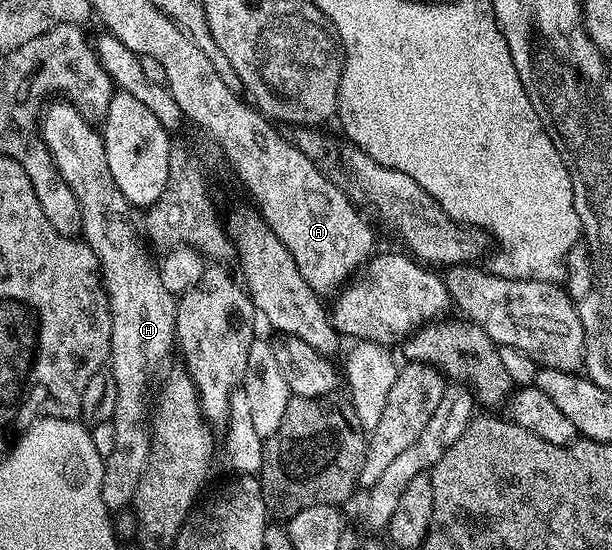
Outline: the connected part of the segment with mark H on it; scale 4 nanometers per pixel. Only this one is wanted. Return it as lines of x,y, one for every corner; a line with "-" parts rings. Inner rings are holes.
55,98
42,109
39,133
61,178
69,190
77,194
83,218
81,236
99,259
103,288
107,291
107,307
111,309
109,371
117,382
117,410
110,423
113,426
113,442
106,449
103,461
101,499
111,513
116,514
134,501
137,486
151,457
153,385
156,383
155,375
168,367
167,355
177,344
177,300
173,293
165,290
159,264
151,261
152,253
145,247
136,221
135,224
131,221
133,205
127,201
117,182
113,182
113,174
109,174
100,129
85,119
68,100

